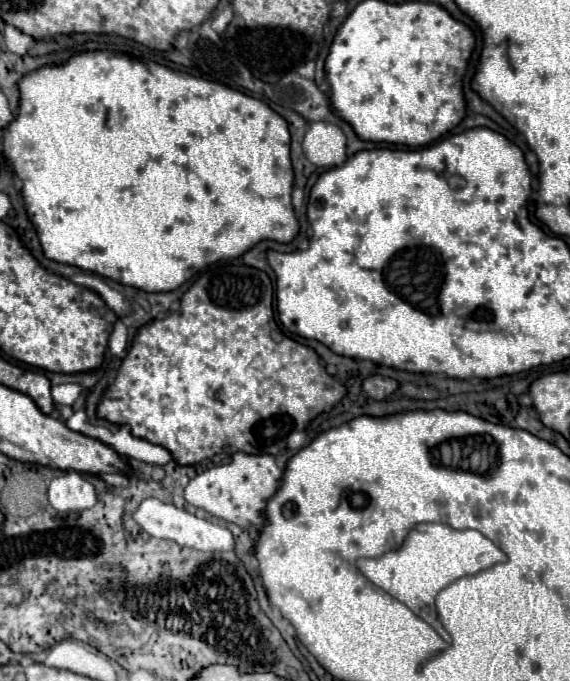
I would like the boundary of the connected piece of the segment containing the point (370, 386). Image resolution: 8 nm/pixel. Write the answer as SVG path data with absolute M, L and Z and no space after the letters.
M373 375L363 381L363 391L375 401L383 401L385 397L393 395L397 389L399 389L399 383L395 379L381 377L381 375Z

